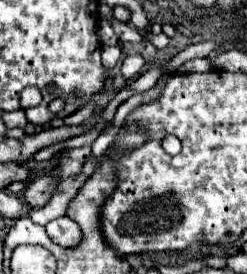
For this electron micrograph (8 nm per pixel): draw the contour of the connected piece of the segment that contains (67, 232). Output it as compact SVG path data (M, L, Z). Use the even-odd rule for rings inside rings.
M66 215L50 221L46 225L46 233L54 243L58 243L62 247L72 247L72 245L76 245L76 241L80 241L78 225L72 223L70 217L66 217Z

